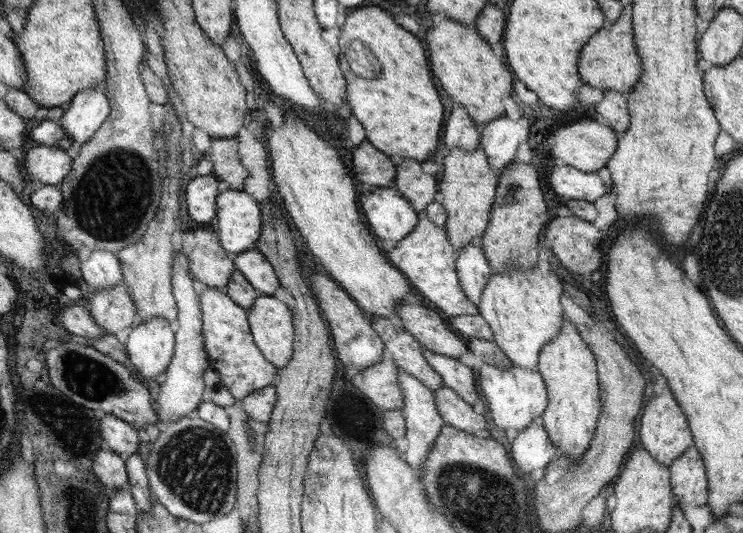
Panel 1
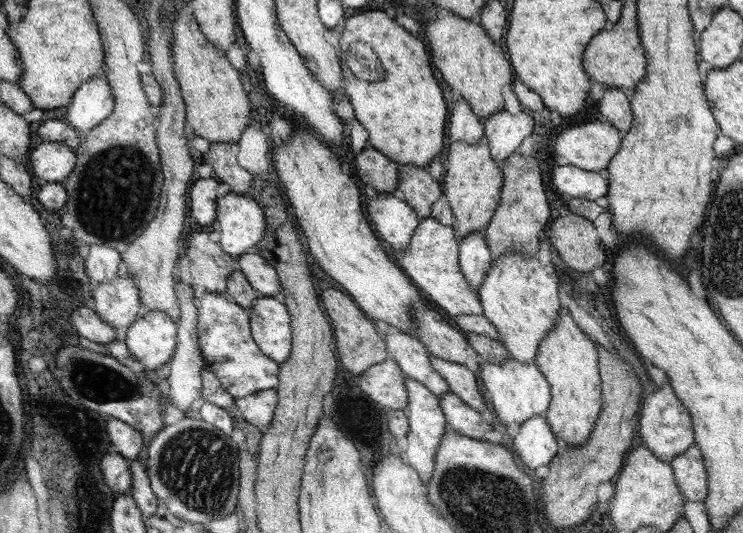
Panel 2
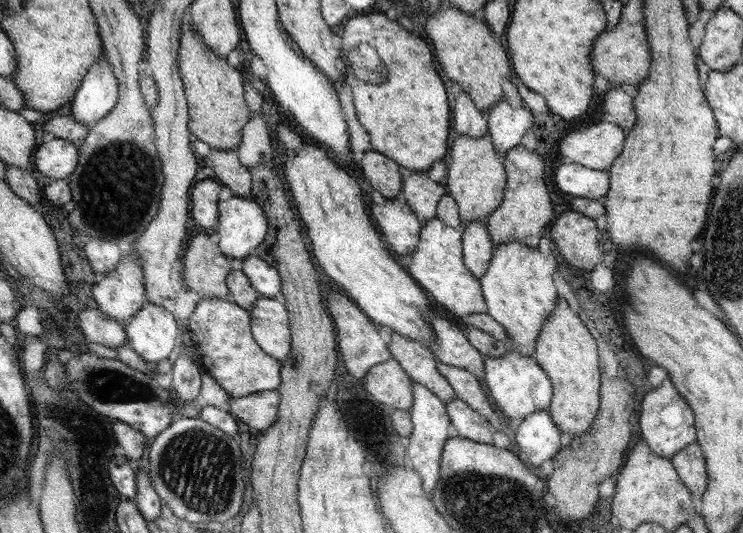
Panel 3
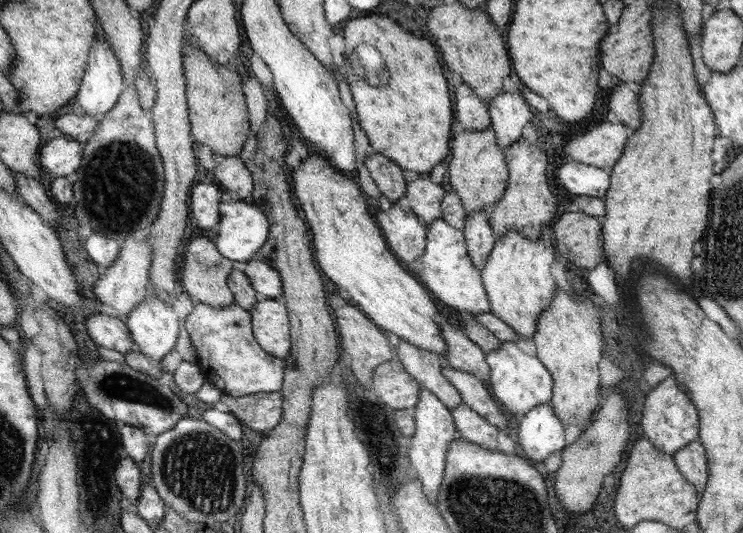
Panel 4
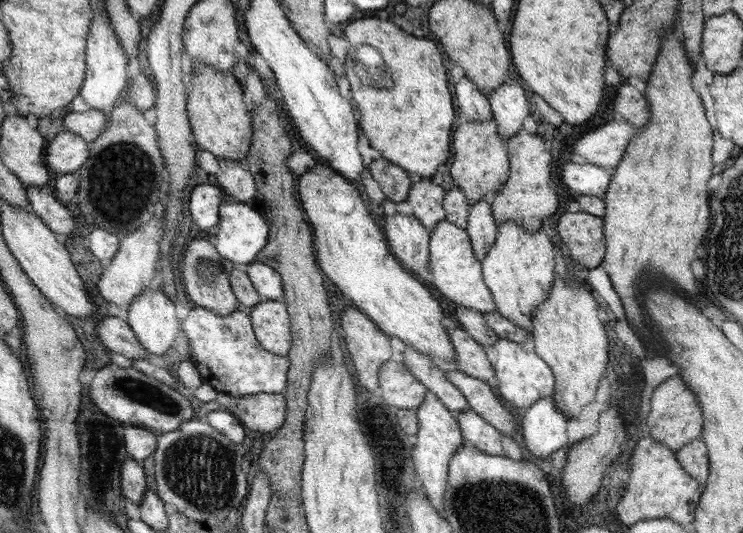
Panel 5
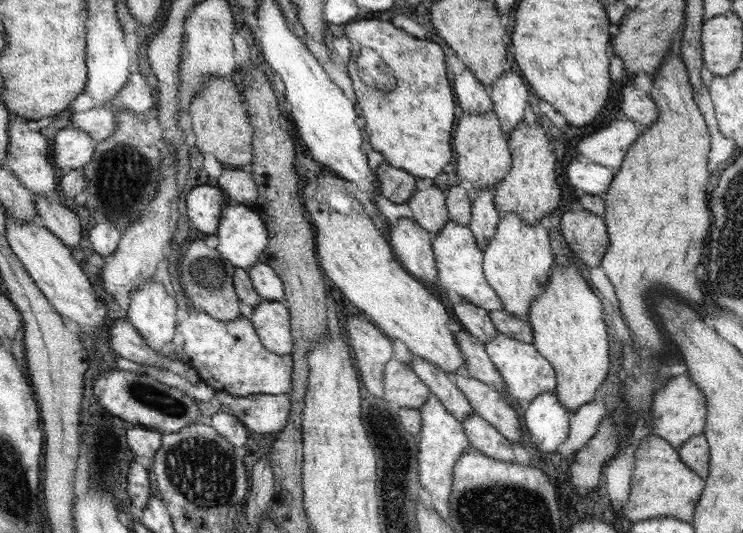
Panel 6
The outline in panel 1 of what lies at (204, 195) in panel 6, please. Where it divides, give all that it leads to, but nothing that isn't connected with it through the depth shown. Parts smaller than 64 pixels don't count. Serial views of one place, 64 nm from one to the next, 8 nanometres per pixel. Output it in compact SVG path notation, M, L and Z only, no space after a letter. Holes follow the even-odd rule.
M214 175L196 176L184 190L185 214L196 222L212 222L218 216L218 180Z

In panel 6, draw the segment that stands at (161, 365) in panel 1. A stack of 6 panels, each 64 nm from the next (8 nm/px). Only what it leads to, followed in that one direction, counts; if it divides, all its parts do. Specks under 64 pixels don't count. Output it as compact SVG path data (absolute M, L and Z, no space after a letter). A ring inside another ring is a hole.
M152 280L131 292L126 319L143 335L147 345L152 350L160 351L174 338L174 330L176 330L176 324L178 324L176 312L178 312L176 300L172 296L168 296L168 292L164 290L162 284L154 284Z

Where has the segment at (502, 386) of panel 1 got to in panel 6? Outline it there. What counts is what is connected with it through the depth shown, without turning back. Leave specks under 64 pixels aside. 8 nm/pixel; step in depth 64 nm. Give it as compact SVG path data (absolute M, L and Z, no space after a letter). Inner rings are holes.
M497 333L492 340L485 342L485 349L494 366L501 372L506 383L505 392L509 394L514 404L518 405L520 400L532 401L539 394L553 392L558 388L555 367L538 350L535 350L533 343L520 342L510 335Z

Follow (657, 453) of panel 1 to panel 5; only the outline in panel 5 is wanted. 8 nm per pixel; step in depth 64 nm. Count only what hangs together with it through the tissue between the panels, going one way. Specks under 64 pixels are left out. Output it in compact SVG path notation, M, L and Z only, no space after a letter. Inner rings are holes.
M679 376L667 378L659 384L650 398L650 413L646 419L650 436L659 439L670 450L680 450L689 442L702 437L705 417L694 391Z

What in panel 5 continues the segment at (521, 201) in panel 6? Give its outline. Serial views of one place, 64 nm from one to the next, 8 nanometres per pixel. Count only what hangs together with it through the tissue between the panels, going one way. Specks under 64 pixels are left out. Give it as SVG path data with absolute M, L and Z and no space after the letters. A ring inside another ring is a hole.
M525 129L505 144L508 150L510 174L504 189L489 200L495 223L499 227L508 221L516 222L524 230L538 232L542 222L558 210L558 194L548 188L552 180L550 178L552 156L550 152L544 150L544 140L528 134Z

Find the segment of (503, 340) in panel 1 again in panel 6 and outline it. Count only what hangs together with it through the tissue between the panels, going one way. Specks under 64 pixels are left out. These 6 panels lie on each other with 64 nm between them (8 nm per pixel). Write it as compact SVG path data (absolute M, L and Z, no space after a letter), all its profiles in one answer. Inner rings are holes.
M506 213L497 224L492 240L483 250L483 266L487 282L503 301L503 309L516 318L528 321L532 301L535 301L550 280L555 256L543 223L524 222L518 214Z

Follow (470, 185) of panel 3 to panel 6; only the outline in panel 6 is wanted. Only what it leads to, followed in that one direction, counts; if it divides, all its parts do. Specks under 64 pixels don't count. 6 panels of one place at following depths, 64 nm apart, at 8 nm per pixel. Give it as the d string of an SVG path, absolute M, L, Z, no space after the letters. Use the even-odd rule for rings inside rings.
M494 110L484 115L462 112L459 126L456 126L454 146L456 150L456 176L468 180L474 192L490 187L493 189L508 175L512 166L512 153L508 147L508 132L504 132L503 124Z

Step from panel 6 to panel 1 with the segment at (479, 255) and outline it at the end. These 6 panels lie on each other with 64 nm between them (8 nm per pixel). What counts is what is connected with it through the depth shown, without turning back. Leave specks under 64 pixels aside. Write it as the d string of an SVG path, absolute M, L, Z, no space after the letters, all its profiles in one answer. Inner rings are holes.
M422 214L419 224L408 237L400 244L390 245L388 259L407 275L416 292L420 292L420 296L434 304L440 312L450 317L479 314L478 306L472 304L460 288L455 272L457 251L448 237L446 227L432 222Z

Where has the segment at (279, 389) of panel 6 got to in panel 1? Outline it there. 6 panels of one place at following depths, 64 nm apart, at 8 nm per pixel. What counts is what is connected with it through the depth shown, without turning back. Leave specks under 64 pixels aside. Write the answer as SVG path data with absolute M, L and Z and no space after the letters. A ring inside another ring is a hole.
M196 284L200 291L200 306L203 311L203 338L206 340L207 353L211 366L220 376L234 399L240 401L259 388L272 384L277 368L262 354L255 345L249 320L248 309L233 301L224 290L207 284Z

